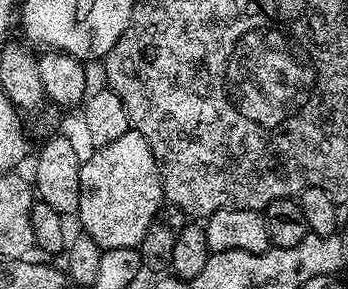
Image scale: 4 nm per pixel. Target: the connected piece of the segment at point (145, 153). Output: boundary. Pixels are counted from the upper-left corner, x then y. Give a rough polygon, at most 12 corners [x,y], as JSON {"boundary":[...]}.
{"boundary":[[132,128],[80,168],[81,229],[103,250],[141,247],[164,205]]}

